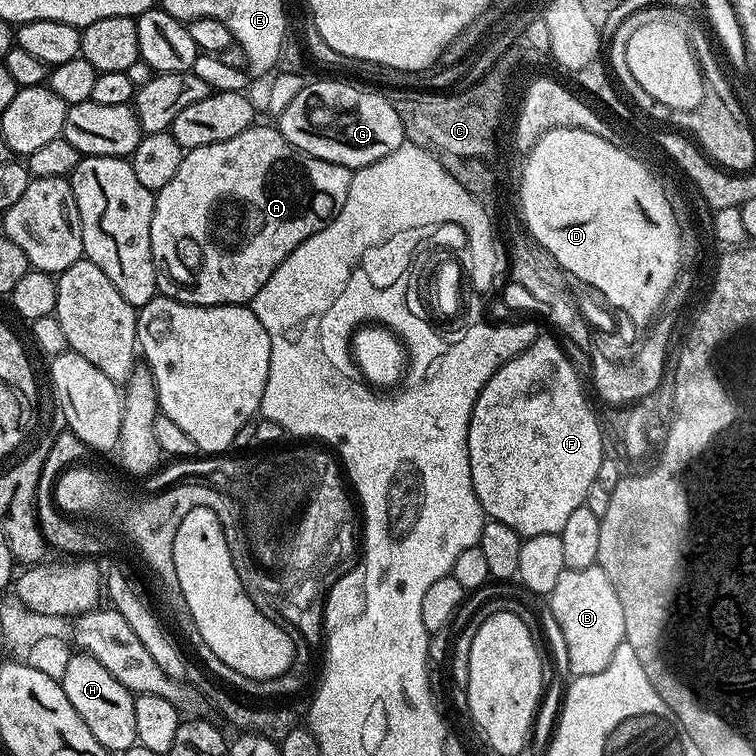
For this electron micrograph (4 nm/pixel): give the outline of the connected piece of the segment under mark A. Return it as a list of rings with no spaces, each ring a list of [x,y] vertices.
[[[253,126],[242,130],[242,134],[234,134],[234,138],[226,138],[226,142],[214,142],[210,146],[198,146],[197,148],[187,149],[182,158],[182,163],[179,164],[177,172],[174,173],[174,178],[170,178],[170,182],[166,182],[166,186],[162,186],[159,192],[155,193],[154,214],[150,218],[150,250],[152,251],[152,261],[156,267],[156,286],[159,295],[168,296],[170,299],[177,300],[183,304],[201,304],[202,306],[214,306],[215,304],[247,305],[254,298],[254,294],[258,294],[258,290],[262,290],[262,286],[266,286],[270,274],[274,274],[274,270],[278,270],[278,266],[282,266],[282,262],[286,262],[286,258],[290,254],[294,254],[294,250],[298,250],[298,246],[302,246],[302,242],[306,242],[306,238],[318,234],[318,230],[325,228],[338,214],[338,210],[342,210],[342,206],[346,206],[346,194],[350,194],[350,182],[352,181],[353,169],[347,168],[346,166],[338,166],[334,162],[319,160],[310,154],[306,154],[302,150],[298,150],[294,146],[290,146],[290,142],[286,142],[286,138],[280,133],[279,127],[260,127],[261,126]]]

